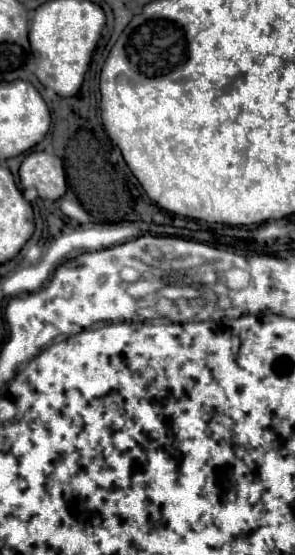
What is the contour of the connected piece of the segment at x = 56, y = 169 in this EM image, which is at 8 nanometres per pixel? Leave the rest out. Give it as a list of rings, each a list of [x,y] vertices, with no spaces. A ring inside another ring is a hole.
[[[33,151],[29,153],[19,169],[21,185],[25,189],[35,187],[39,191],[41,199],[61,199],[67,191],[65,171],[63,163],[57,155],[51,155],[47,151]]]

